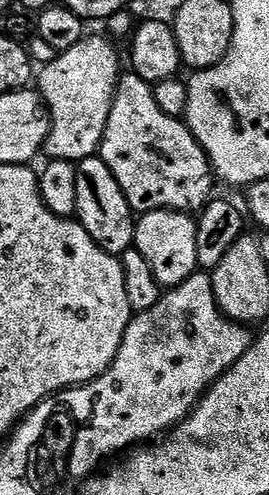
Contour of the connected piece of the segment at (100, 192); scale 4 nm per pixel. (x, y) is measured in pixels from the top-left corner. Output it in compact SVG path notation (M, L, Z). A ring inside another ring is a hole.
M98 157L80 159L77 163L77 221L109 254L122 257L135 245L136 212L132 211L121 185L117 185L117 177Z

